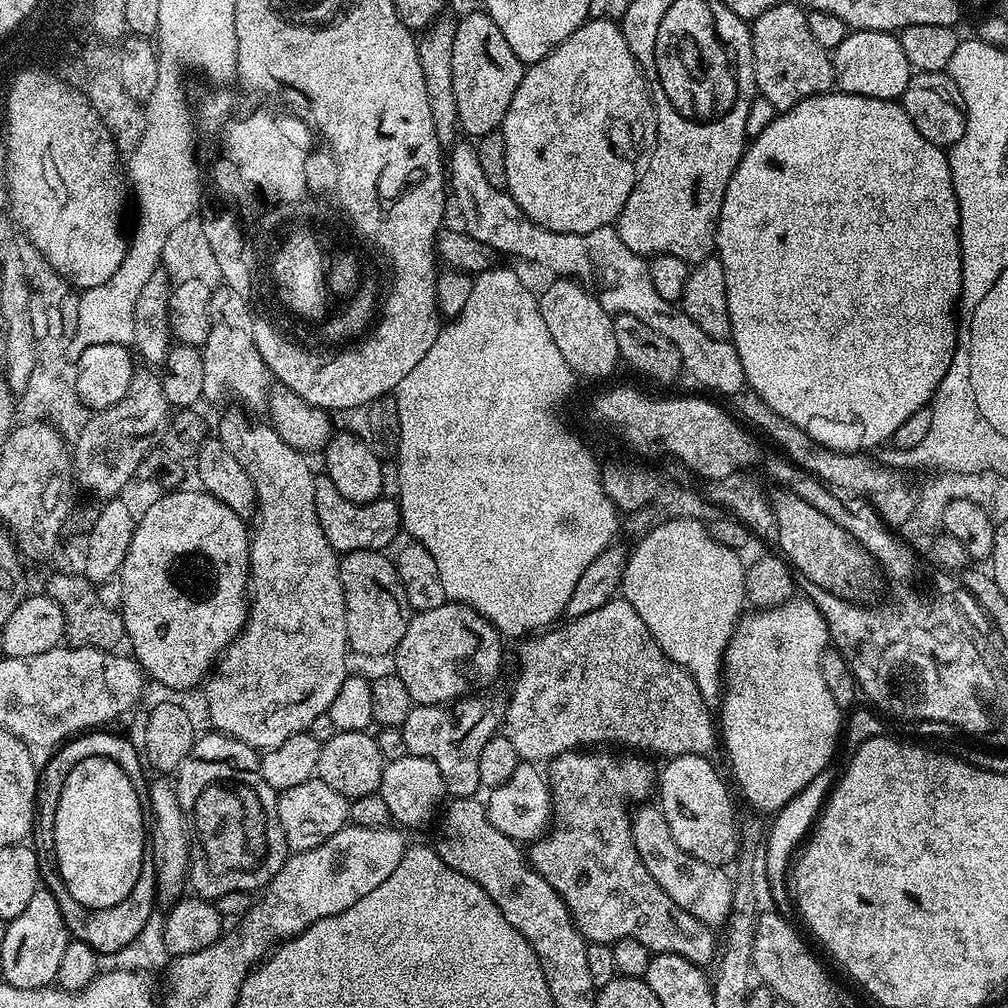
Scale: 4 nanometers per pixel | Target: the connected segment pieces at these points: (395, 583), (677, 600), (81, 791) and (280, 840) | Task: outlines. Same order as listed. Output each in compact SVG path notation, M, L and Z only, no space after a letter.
M358 550L346 552L339 557L340 581L344 591L344 625L348 631L348 646L353 653L360 656L384 656L395 653L398 642L402 642L402 634L406 634L406 626L410 619L408 599L400 585L396 573L396 565L391 559L384 557L383 551L371 552Z
M661 519L657 528L652 528L640 540L640 545L635 549L631 549L628 565L624 571L624 583L622 585L622 596L630 602L630 606L634 606L634 610L638 610L638 618L642 618L642 622L646 622L646 626L650 630L650 634L658 642L658 646L668 657L674 662L678 662L689 672L695 679L698 690L702 694L702 698L709 702L716 702L722 696L722 669L724 667L724 657L728 651L728 643L732 637L732 631L736 629L736 621L738 617L745 611L746 597L744 595L744 569L745 561L740 561L741 553L735 548L727 548L718 542L714 542L714 538L709 534L707 527L697 519Z
M90 757L71 770L58 799L54 842L66 888L85 908L109 910L134 889L143 866L146 821L130 778L115 762Z
M209 731L209 736L201 735L192 745L190 754L180 764L174 776L174 785L178 802L186 817L186 827L200 841L193 843L191 855L200 863L200 868L208 876L193 875L190 888L195 895L204 900L215 902L222 894L231 892L255 893L263 889L282 870L288 861L290 849L286 842L286 834L282 830L282 822L278 818L276 797L278 795L262 778L256 769L258 764L257 749L225 736L223 732Z

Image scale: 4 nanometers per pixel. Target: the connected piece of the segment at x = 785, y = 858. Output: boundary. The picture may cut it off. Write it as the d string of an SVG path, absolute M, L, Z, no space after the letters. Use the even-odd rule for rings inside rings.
M830 766L823 768L823 770L815 776L814 782L807 784L795 798L788 802L779 812L775 813L770 834L767 833L767 874L771 882L771 894L774 896L774 902L778 912L784 917L789 917L791 915L790 910L793 911L794 908L789 885L788 888L786 886L786 870L788 868L789 871L795 852L809 835L816 817L823 809L823 805L831 788L835 785L838 774L833 770L834 768ZM798 822L798 828L794 830L792 824Z

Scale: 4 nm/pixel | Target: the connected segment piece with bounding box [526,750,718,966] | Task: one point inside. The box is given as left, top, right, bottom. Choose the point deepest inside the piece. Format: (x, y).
(588, 855)

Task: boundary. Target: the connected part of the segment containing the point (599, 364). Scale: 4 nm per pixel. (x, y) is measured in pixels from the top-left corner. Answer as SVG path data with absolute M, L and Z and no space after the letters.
M556 278L551 282L553 284L538 296L540 316L546 318L546 330L550 330L550 338L554 338L562 358L566 358L577 377L600 380L610 375L616 364L621 363L618 342L614 338L613 317L591 291L588 293L584 289L587 287L583 283L571 278Z

